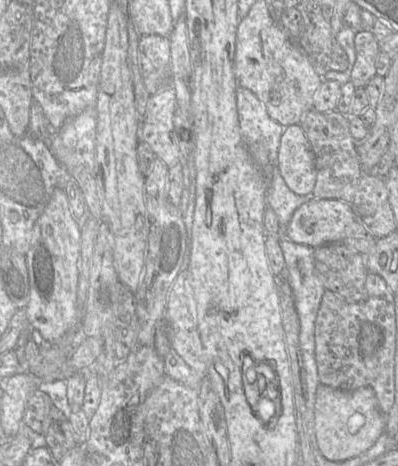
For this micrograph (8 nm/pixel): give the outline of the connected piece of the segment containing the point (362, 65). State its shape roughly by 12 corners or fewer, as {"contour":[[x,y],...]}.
{"contour":[[371,30],[356,31],[356,61],[350,81],[365,88],[377,74],[379,41]]}

